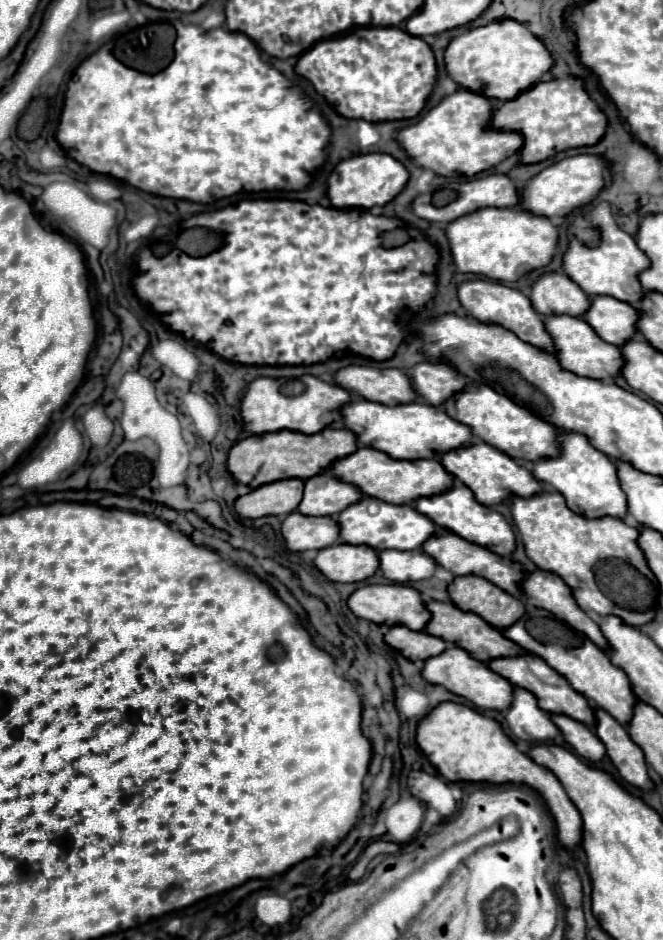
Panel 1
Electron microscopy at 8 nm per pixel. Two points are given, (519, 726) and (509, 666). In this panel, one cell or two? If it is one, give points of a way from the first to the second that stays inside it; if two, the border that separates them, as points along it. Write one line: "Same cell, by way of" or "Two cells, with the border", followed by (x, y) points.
Two cells, with the border (514, 686), (530, 691), (535, 696), (537, 705), (543, 711), (547, 711), (550, 714)

